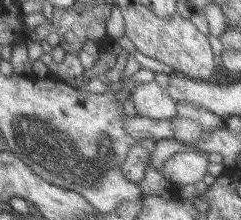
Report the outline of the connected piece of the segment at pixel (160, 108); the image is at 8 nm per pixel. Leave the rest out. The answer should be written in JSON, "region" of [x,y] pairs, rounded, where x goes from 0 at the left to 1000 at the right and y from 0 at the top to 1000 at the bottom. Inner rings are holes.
{"region":[[[643,368],[568,382],[539,414],[564,523],[631,545],[701,545],[730,523],[726,468]]]}

